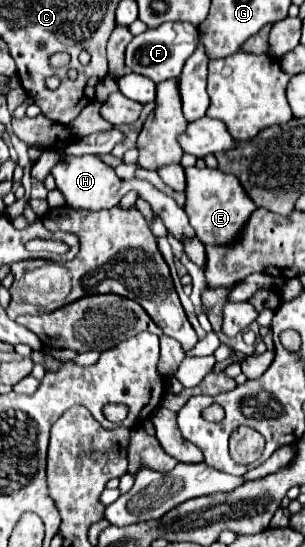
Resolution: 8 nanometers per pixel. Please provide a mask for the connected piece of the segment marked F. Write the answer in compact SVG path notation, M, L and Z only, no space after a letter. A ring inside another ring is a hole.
M163 23L137 35L125 49L125 63L133 73L149 77L153 83L173 79L181 73L183 63L199 45L199 31L191 23Z

